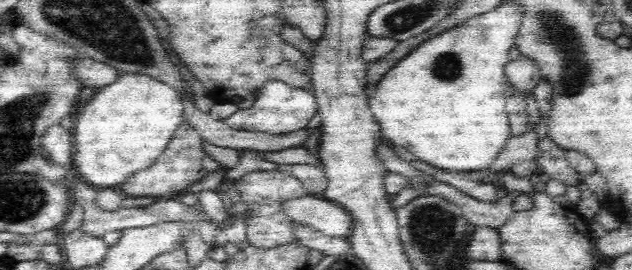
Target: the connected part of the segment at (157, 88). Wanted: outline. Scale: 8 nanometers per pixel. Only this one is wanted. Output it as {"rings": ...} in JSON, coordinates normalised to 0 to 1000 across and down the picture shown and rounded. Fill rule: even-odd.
{"rings":[[[187,270],[180,307],[161,322],[147,370],[127,393],[117,422],[112,511],[119,637],[152,700],[182,700],[188,674],[236,622],[255,578],[275,489],[288,463],[290,433],[291,385],[280,330],[226,270]]]}

